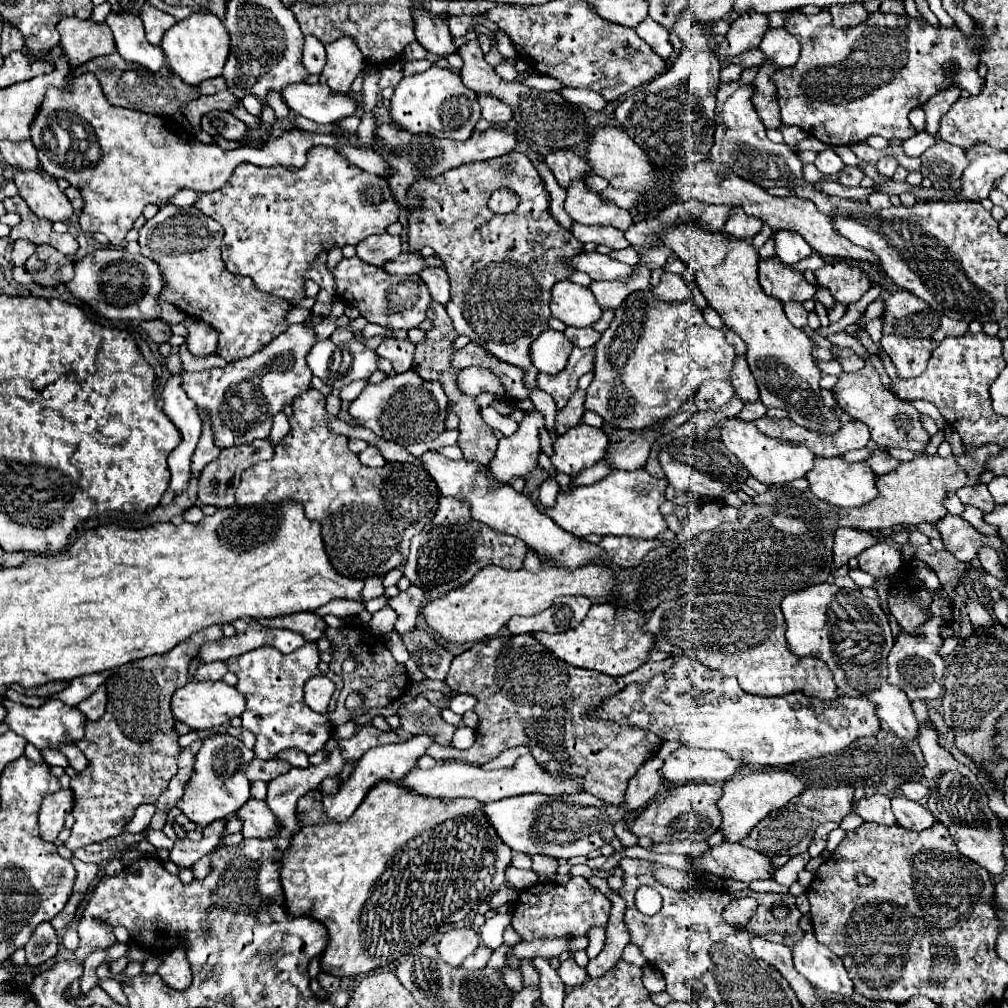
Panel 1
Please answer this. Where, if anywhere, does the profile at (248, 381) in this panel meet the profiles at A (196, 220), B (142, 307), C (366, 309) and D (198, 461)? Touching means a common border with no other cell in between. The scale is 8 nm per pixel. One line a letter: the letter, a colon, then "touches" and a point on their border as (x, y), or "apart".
A: touches (259, 349)
B: apart
C: apart
D: touches (211, 426)

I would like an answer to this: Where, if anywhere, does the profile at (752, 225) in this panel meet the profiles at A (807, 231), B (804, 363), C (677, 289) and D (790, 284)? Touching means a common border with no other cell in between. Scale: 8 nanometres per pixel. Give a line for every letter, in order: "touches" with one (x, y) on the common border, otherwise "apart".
A: touches (748, 214)
B: touches (735, 237)
C: apart
D: apart

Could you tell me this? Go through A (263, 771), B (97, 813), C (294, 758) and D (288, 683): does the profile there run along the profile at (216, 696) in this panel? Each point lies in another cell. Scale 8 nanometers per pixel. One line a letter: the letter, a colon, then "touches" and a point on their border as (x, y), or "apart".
A: apart
B: touches (172, 696)
C: apart
D: touches (244, 699)

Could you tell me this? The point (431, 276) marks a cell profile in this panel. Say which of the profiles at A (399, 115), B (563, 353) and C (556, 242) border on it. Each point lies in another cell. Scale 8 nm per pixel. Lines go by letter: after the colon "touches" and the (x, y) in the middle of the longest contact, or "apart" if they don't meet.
A: apart
B: apart
C: touches (449, 284)

